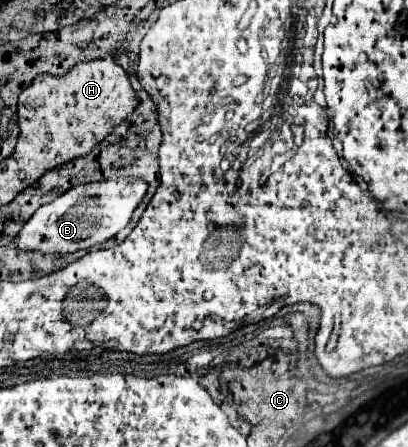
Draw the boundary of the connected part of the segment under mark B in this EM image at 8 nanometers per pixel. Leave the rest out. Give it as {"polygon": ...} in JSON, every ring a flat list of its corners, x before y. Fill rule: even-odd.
{"polygon":[[124,178,120,182,92,182,88,186,72,186,66,194,50,204,40,206,34,216,18,232,16,248,22,252,42,254,72,254,98,246,118,234,132,218,136,206,142,202,148,184,138,178]]}

